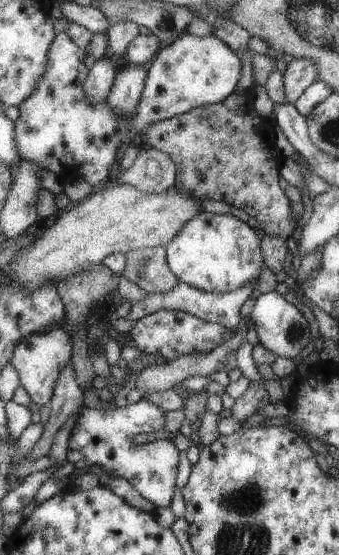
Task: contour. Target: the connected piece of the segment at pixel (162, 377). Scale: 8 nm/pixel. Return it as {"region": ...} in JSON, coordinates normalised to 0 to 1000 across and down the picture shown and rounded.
{"region":[[[732,582],[720,596],[687,600],[678,611],[611,638],[584,641],[549,638],[522,650],[496,649],[481,656],[448,654],[407,672],[398,694],[419,710],[428,710],[431,706],[499,703],[560,677],[619,677],[661,665],[673,640],[714,618],[729,596]]]}

